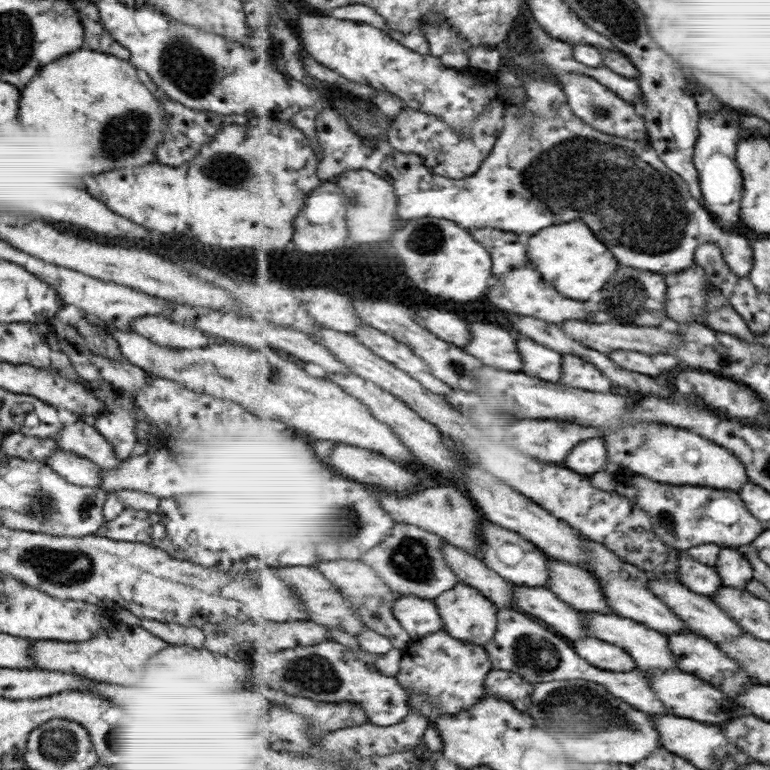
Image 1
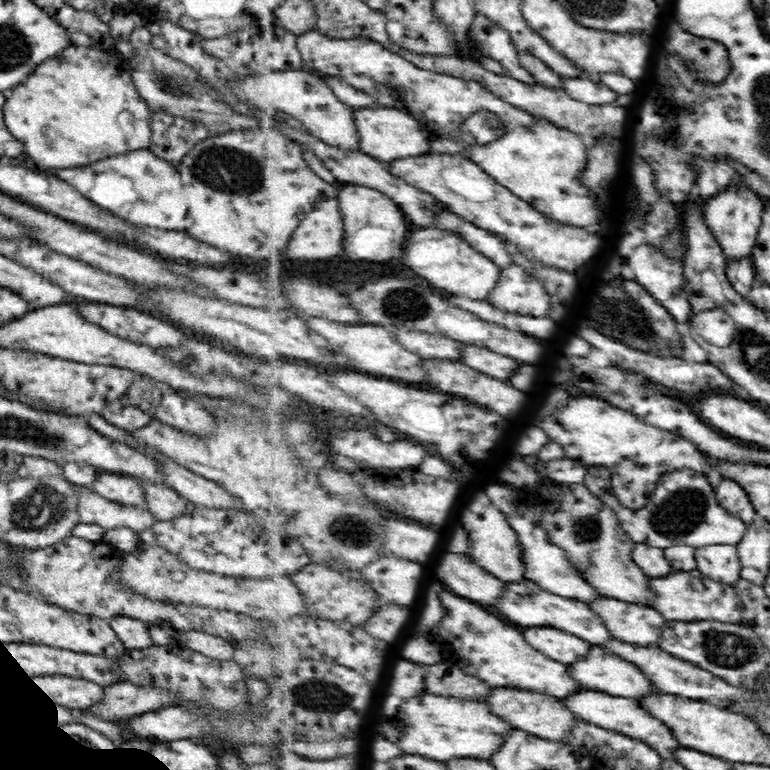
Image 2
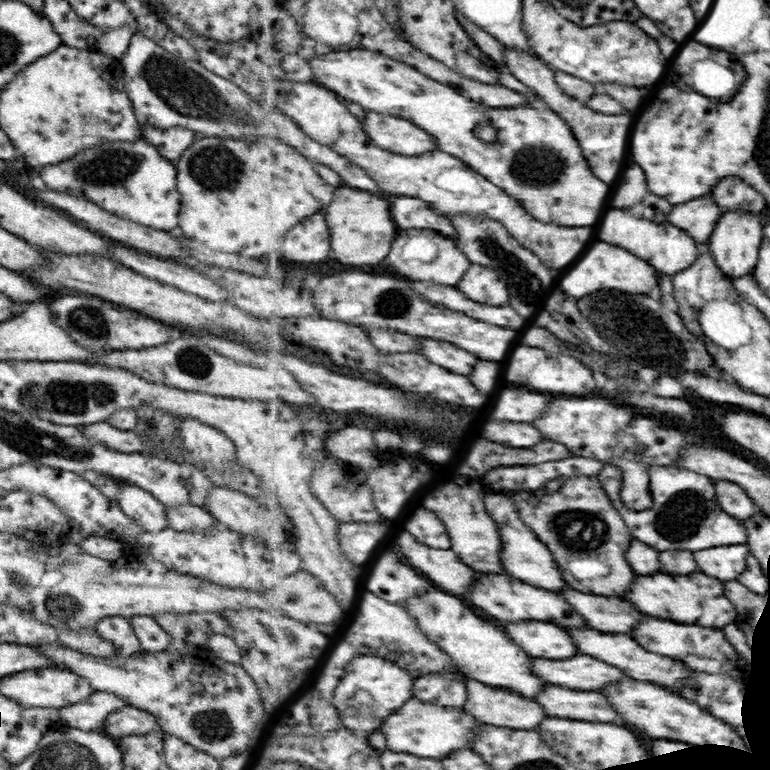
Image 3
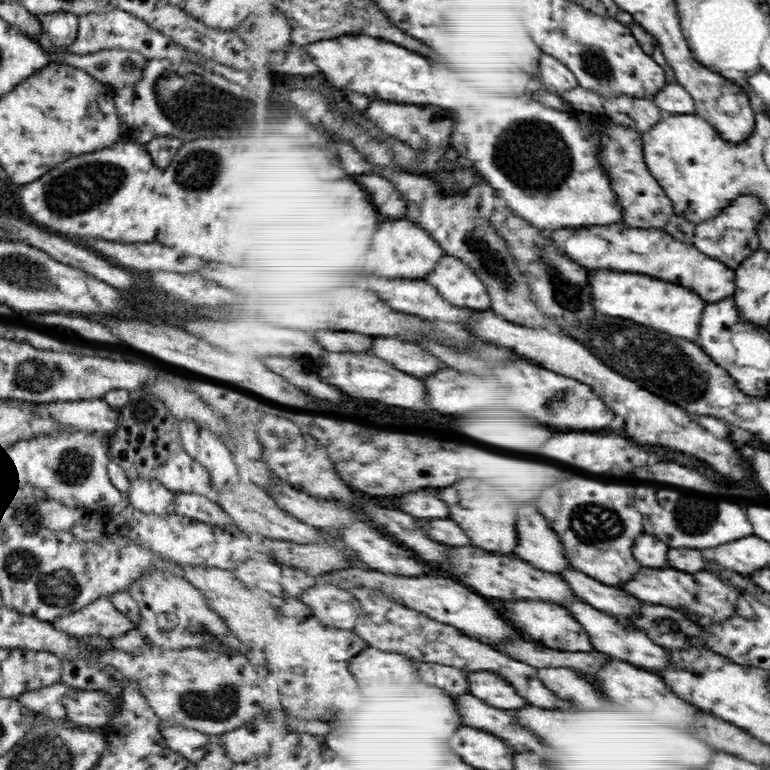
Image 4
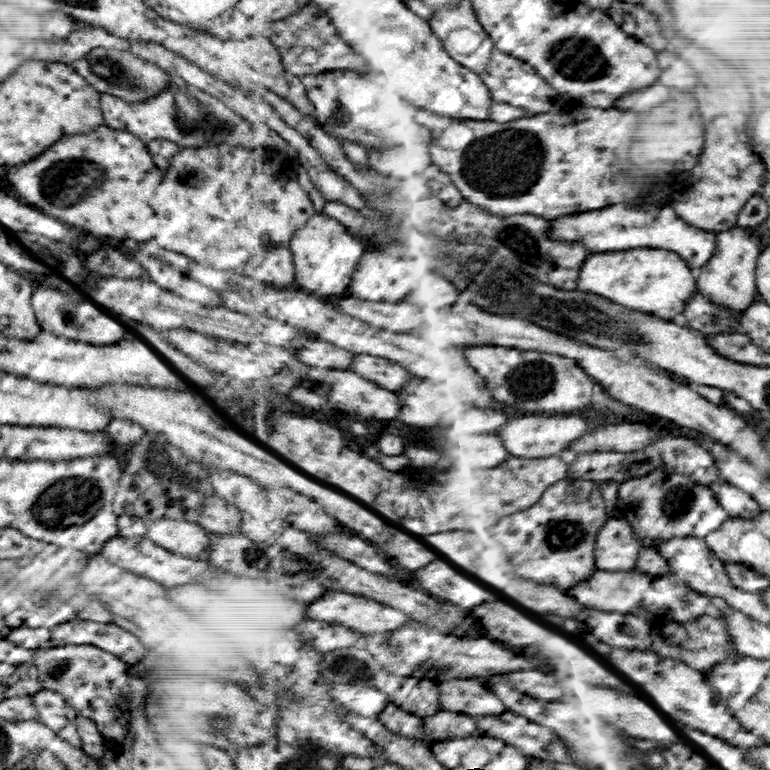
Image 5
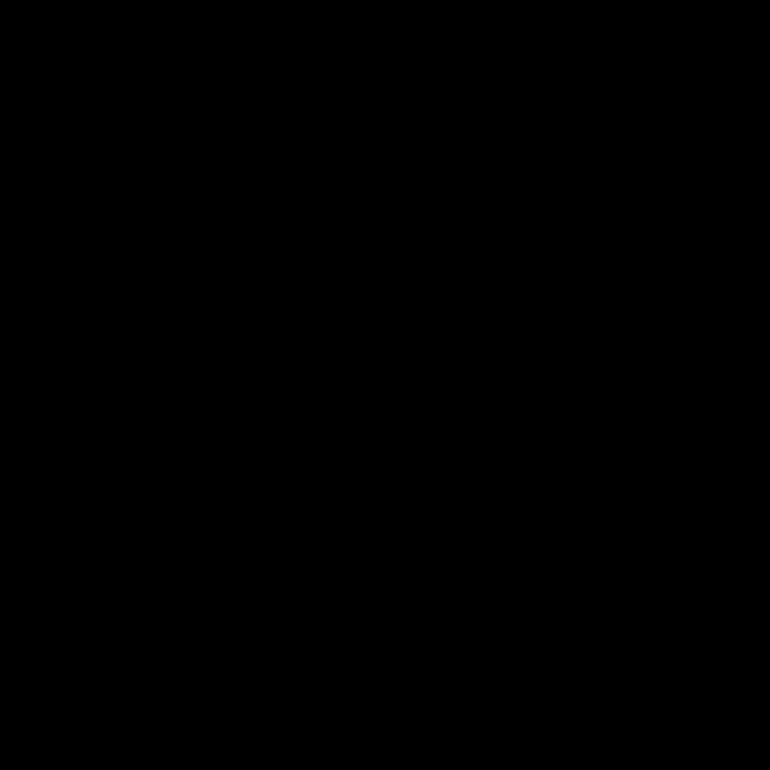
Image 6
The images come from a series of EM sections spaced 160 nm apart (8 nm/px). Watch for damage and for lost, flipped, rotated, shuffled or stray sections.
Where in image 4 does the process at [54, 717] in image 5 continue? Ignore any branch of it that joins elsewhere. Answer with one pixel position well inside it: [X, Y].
[85, 709]

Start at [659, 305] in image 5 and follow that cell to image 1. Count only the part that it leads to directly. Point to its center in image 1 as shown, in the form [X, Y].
[569, 256]

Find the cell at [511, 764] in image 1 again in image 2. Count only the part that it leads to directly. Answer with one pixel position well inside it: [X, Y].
[438, 728]

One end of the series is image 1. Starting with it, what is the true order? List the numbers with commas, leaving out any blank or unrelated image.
1, 2, 3, 4, 5

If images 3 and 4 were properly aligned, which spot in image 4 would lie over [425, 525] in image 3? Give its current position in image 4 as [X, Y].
[459, 523]

